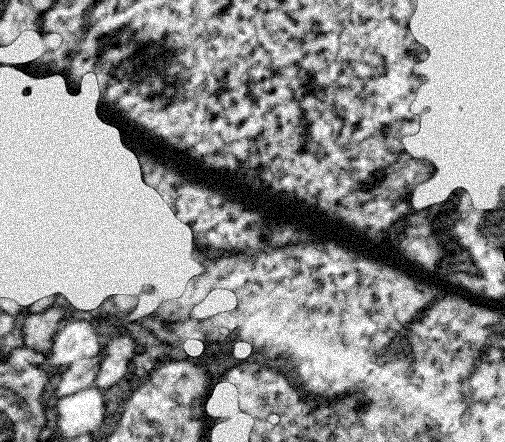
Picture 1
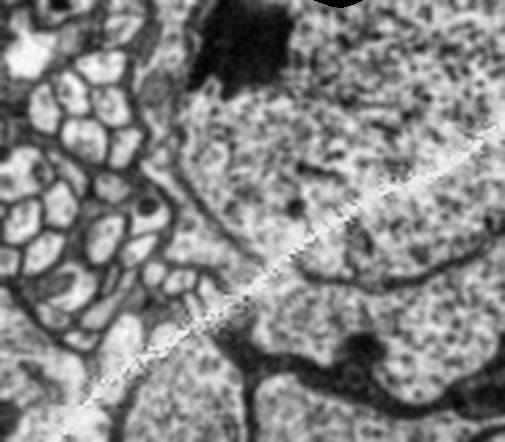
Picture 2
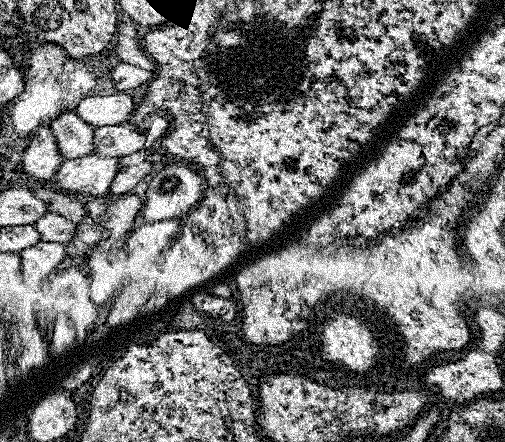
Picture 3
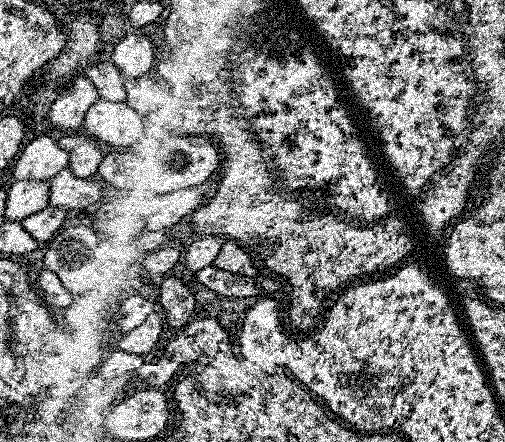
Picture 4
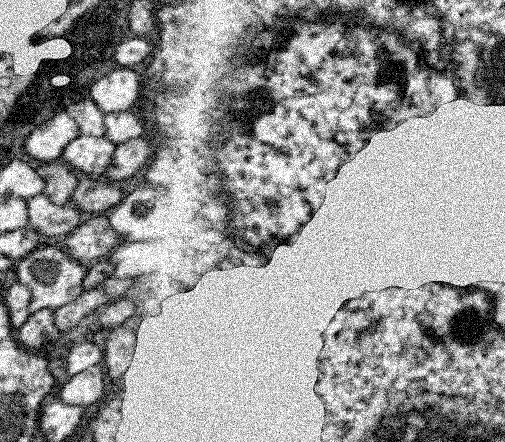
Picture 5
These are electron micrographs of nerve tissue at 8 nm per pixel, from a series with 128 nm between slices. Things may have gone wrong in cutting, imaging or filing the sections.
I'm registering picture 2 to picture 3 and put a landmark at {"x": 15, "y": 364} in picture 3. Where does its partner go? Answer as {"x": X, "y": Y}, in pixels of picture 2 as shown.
{"x": 8, "y": 317}

